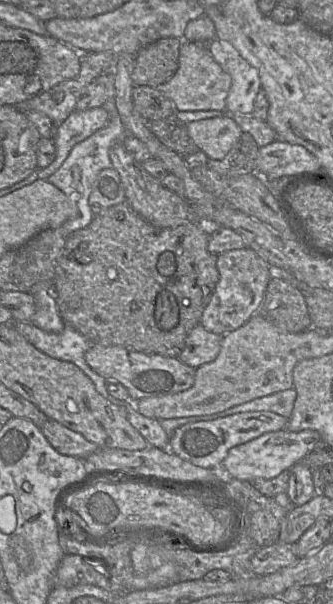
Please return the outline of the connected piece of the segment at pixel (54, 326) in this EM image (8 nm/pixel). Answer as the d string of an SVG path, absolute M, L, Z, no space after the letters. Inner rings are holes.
M40 281L31 288L29 293L33 296L36 307L31 323L49 333L62 332L65 323L58 311L53 281Z

